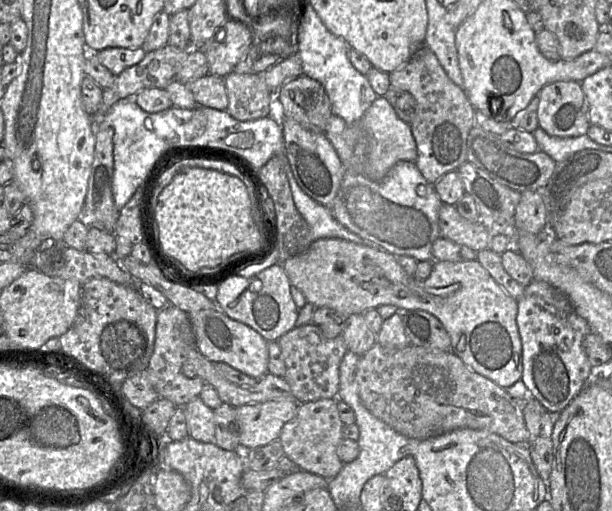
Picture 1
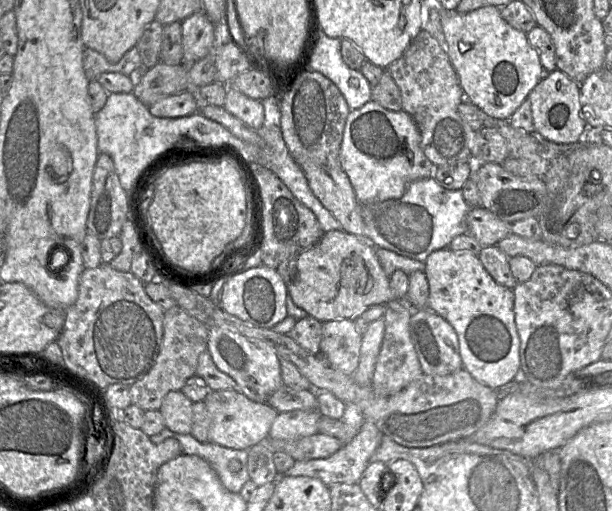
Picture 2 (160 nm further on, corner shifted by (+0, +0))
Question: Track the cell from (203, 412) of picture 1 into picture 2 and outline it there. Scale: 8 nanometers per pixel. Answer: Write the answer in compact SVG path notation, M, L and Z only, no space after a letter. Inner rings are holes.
M170 391L164 397L159 409L165 421L165 427L175 433L191 434L192 404L193 402L181 391Z

